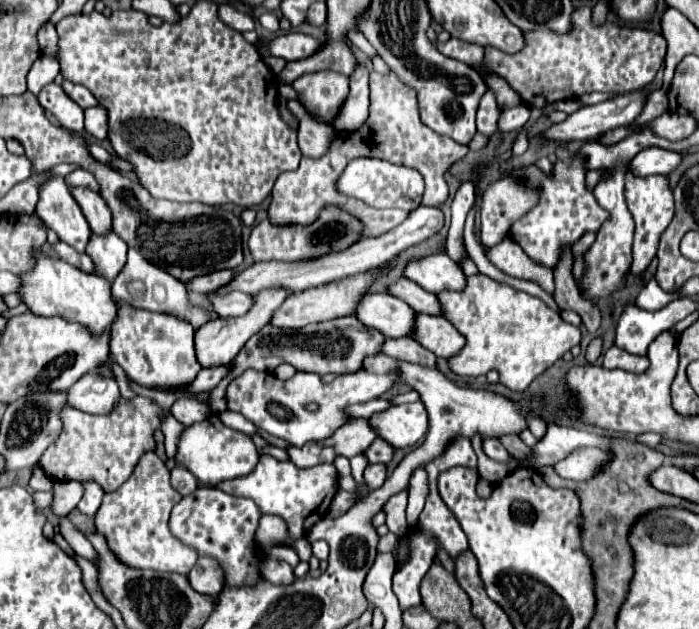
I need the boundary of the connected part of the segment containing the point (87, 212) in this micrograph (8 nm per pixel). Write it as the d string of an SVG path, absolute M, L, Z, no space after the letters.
M86 187L72 189L70 193L76 199L76 203L80 205L92 233L106 233L106 231L112 229L112 213L106 207L100 193L96 193L92 189L86 189Z

